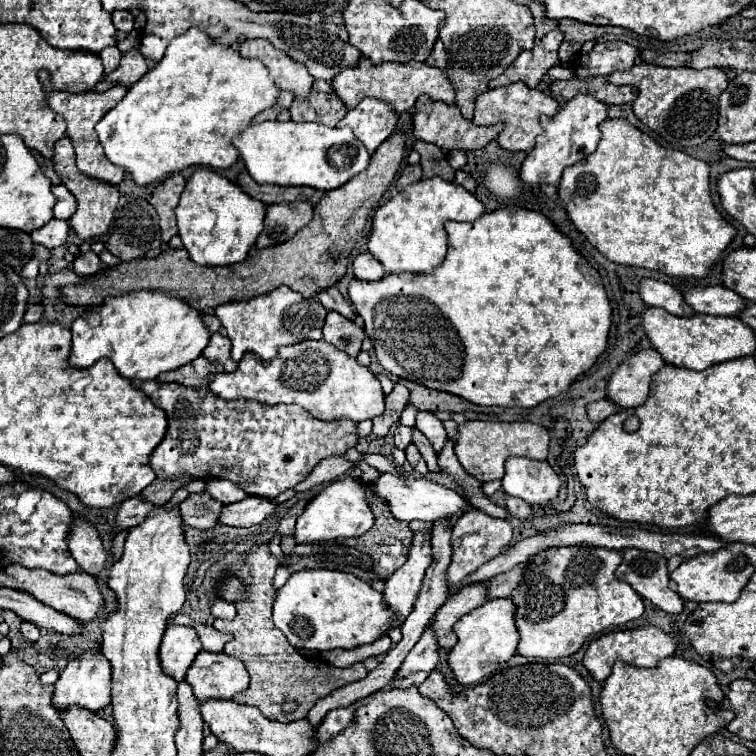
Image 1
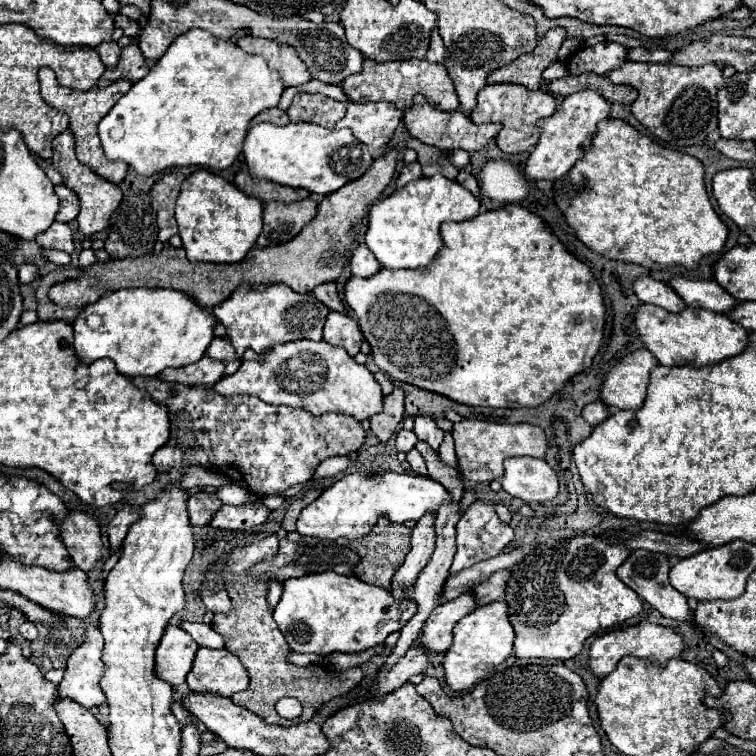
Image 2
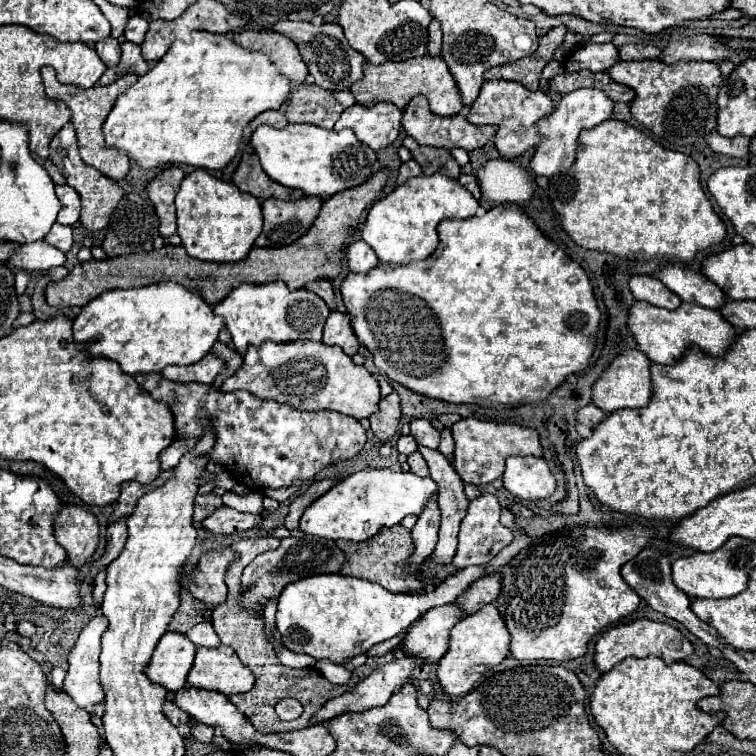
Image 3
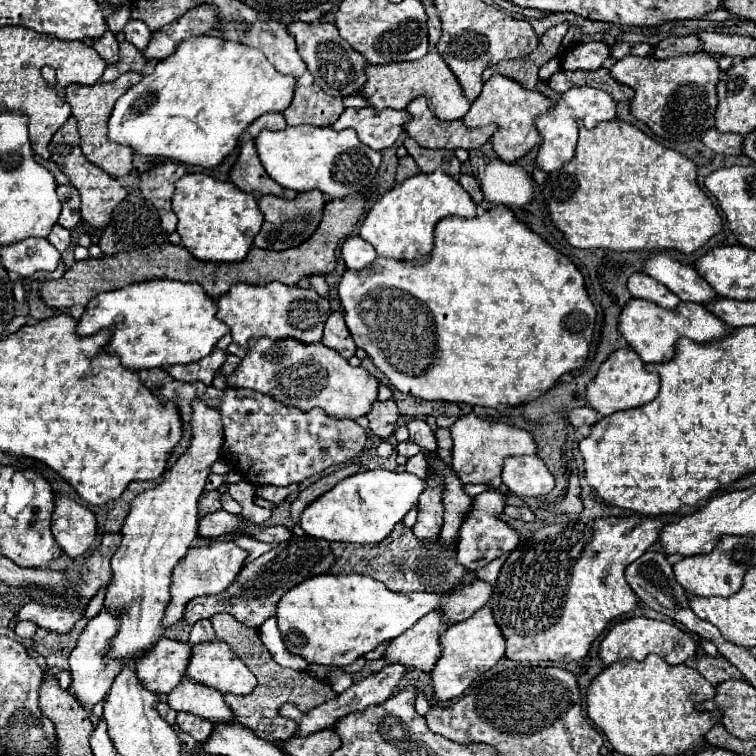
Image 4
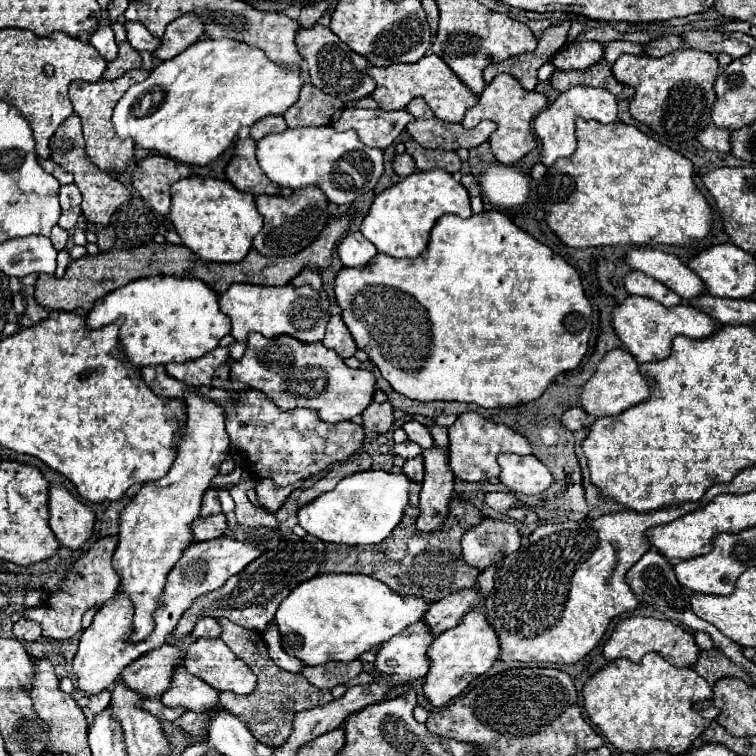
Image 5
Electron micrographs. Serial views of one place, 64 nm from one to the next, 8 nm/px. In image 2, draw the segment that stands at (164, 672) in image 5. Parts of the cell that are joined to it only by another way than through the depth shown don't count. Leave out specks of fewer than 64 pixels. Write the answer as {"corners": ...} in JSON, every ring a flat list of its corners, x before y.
{"corners":[[168,626,156,650,156,674,172,686,180,686,190,672,198,644,180,626]]}

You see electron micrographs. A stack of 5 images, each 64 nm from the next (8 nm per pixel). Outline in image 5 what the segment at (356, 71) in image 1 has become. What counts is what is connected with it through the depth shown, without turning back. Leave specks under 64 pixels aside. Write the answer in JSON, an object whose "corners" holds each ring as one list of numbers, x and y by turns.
{"corners":[[426,54,414,64,390,64,386,68,372,66,368,68,368,74,376,82,376,90,370,94,370,98,374,98,382,110,402,110,412,98,422,96,436,118,444,122,462,122,466,110,478,102,478,96,474,96,436,54]]}

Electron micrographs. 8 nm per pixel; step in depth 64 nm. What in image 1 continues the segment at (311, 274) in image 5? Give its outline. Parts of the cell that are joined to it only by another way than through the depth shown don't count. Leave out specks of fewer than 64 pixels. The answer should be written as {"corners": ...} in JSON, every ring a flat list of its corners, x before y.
{"corners":[[332,286,332,288,328,288,328,292,322,292,322,294,318,294,318,298,320,298,320,302,328,308,328,310,336,310,338,314,342,314,342,316,346,316,346,318,350,318,350,320,358,320,358,314,350,308,350,304,342,298,342,294,338,292,338,288,336,286]]}

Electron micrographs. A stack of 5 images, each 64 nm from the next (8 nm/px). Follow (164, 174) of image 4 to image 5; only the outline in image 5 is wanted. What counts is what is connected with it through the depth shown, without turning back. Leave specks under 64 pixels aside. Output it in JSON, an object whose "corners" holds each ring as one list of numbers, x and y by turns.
{"corners":[[148,156,136,166,132,182,134,188,140,192,140,196,148,200,152,208,156,208,156,212,168,216,170,186,186,176,190,176,190,168,186,164,168,160,166,156]]}

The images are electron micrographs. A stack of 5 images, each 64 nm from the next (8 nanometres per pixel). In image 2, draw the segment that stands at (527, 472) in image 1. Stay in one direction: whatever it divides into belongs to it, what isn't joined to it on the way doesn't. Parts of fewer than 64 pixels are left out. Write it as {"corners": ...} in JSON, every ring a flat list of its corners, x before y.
{"corners":[[506,458,502,488,526,504,548,502,558,494,558,476,546,460]]}

